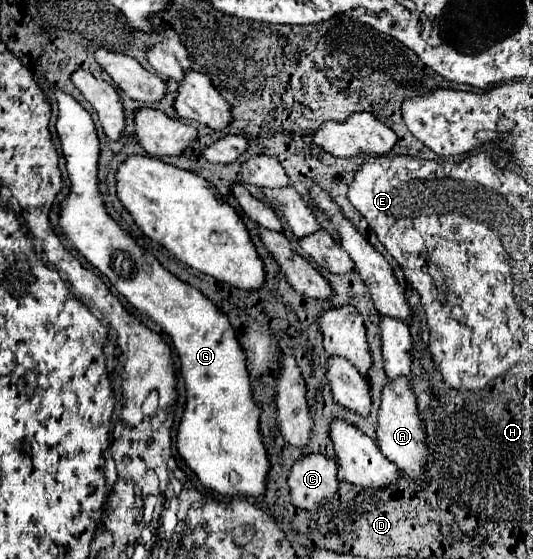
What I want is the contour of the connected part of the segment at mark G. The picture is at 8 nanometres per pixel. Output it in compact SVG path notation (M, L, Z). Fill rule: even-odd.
M53 90L57 104L59 104L59 118L57 118L57 134L63 146L63 156L67 160L67 174L71 178L71 194L61 204L59 224L63 234L73 246L101 272L105 274L111 284L127 298L131 306L139 312L151 316L173 340L175 350L181 358L181 376L187 388L187 406L185 416L177 430L177 450L185 464L197 474L205 488L211 488L219 494L227 496L263 496L267 492L267 476L271 470L269 454L263 444L263 436L259 430L259 406L253 400L253 388L249 382L247 372L247 356L235 336L233 326L229 324L227 316L217 310L217 306L201 294L197 288L181 282L171 272L167 272L153 254L145 252L135 244L135 240L119 228L119 224L107 214L105 202L101 200L99 192L99 136L93 124L91 114L69 94Z

